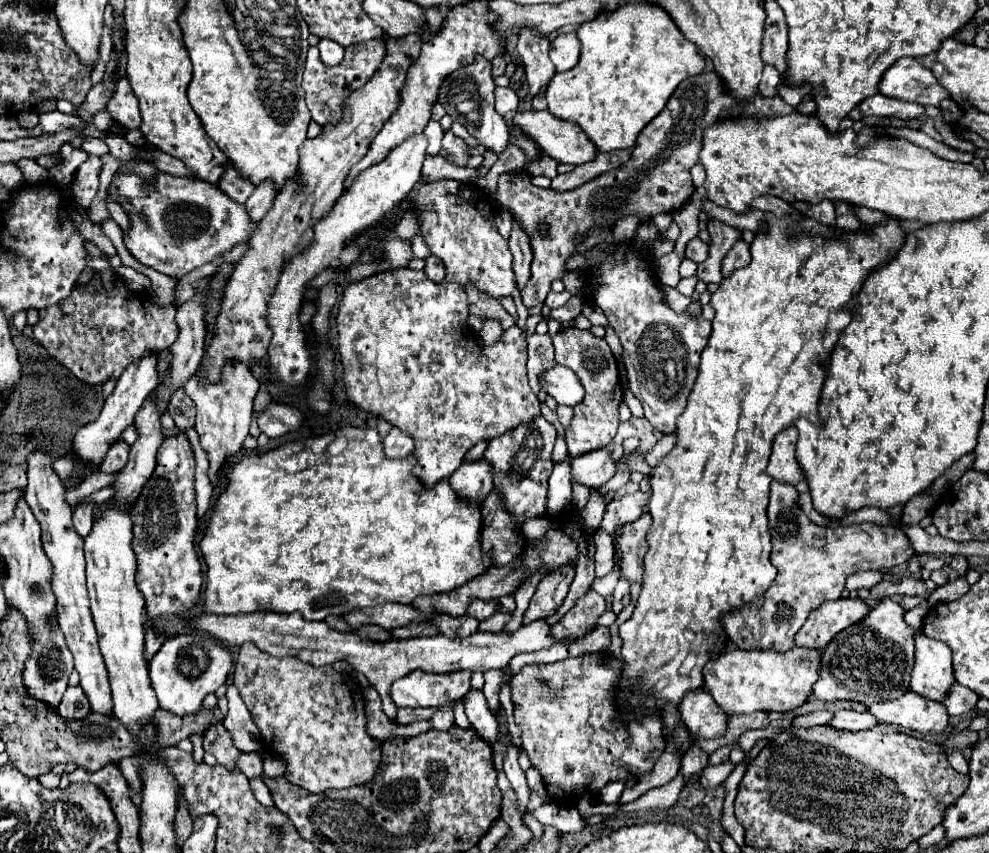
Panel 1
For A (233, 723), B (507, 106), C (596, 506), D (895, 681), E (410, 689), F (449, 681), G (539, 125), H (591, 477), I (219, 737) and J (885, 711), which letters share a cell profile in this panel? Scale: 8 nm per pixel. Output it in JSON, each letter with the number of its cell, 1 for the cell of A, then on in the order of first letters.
{"A":1,"B":2,"C":3,"D":4,"E":5,"F":5,"G":6,"H":7,"I":8,"J":9}

